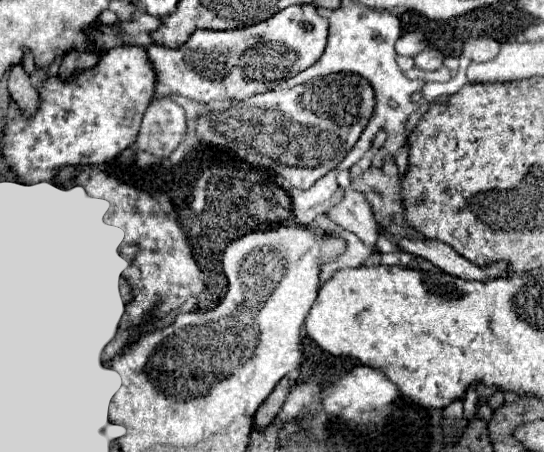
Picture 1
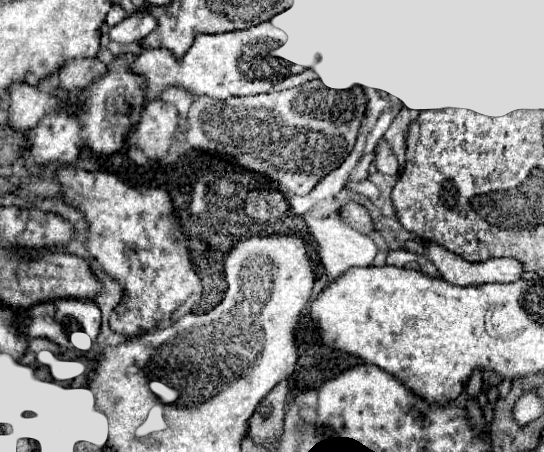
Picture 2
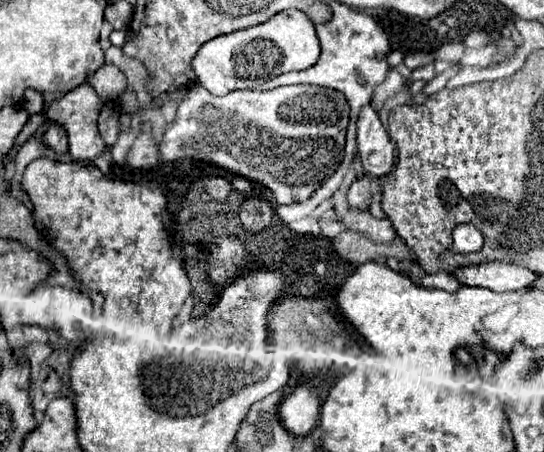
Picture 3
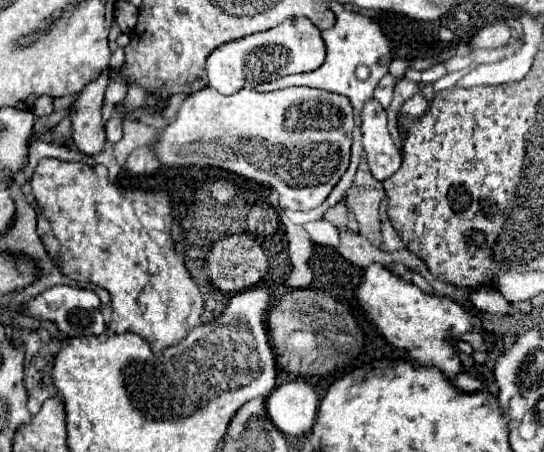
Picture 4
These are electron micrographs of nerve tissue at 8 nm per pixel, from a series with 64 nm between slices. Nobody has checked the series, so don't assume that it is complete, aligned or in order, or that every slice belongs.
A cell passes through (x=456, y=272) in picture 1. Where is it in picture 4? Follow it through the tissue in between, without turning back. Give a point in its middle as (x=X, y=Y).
(x=518, y=287)

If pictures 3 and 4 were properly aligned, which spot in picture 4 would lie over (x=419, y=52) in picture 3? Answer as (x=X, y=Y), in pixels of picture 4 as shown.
(x=425, y=53)

